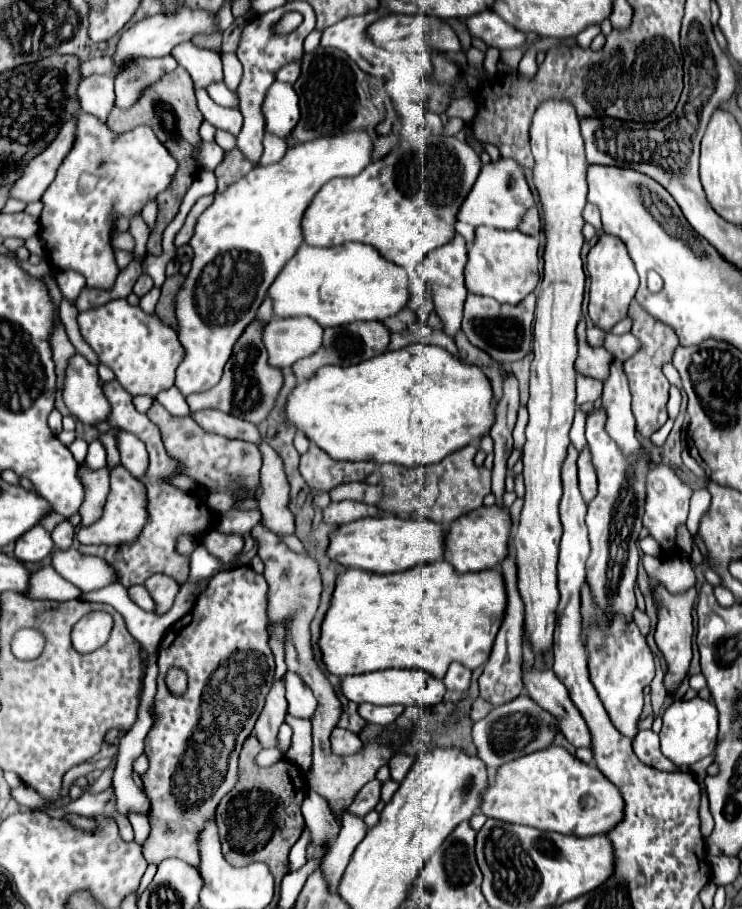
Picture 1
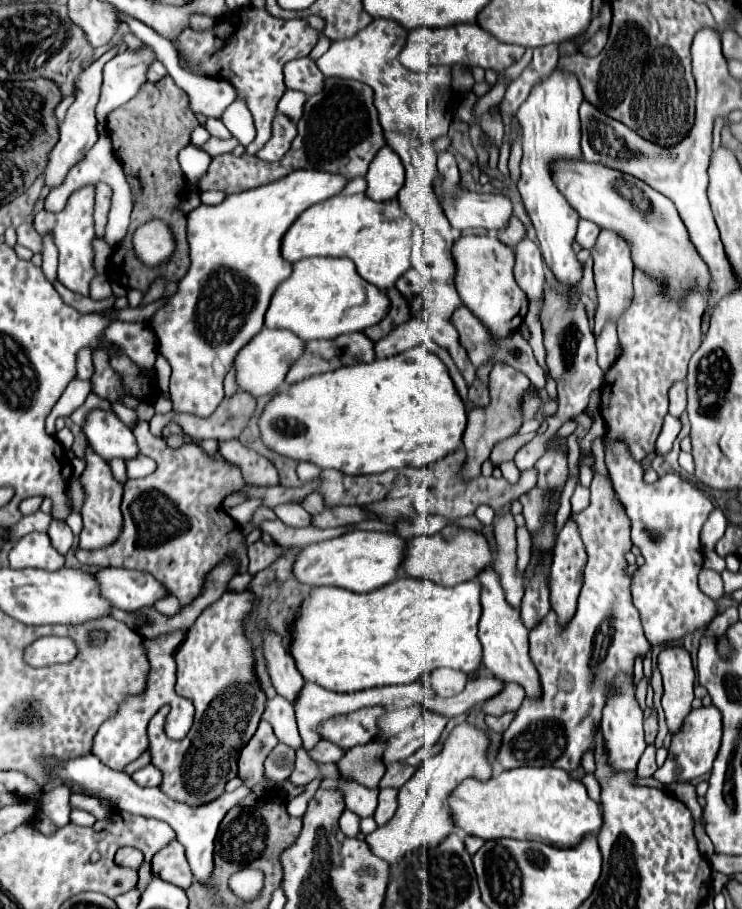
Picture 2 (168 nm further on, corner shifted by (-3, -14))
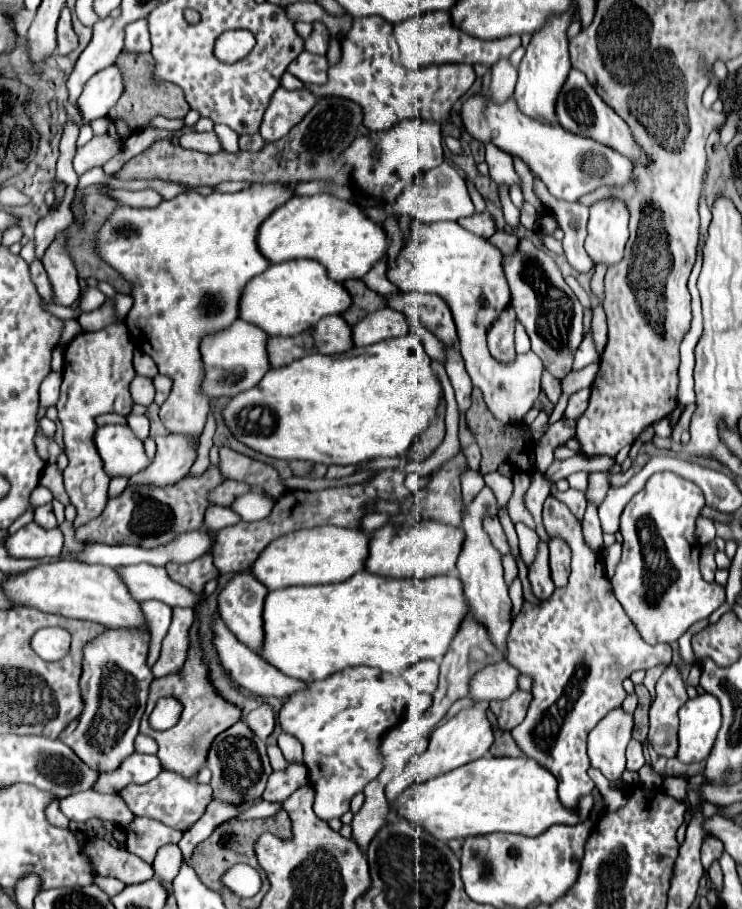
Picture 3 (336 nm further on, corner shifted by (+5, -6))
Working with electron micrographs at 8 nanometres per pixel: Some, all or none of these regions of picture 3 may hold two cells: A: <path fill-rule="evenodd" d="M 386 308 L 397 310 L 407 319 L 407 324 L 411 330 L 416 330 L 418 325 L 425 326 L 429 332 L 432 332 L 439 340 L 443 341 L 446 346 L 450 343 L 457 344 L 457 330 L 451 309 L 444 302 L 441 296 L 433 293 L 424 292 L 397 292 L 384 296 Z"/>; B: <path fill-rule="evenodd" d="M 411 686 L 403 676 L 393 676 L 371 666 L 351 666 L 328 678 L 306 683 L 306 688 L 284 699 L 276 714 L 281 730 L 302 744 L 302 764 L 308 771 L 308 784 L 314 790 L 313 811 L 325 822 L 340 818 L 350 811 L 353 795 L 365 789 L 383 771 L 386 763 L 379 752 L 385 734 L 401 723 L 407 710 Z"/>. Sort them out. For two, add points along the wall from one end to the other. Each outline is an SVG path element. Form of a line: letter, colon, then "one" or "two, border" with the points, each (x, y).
A: one
B: one

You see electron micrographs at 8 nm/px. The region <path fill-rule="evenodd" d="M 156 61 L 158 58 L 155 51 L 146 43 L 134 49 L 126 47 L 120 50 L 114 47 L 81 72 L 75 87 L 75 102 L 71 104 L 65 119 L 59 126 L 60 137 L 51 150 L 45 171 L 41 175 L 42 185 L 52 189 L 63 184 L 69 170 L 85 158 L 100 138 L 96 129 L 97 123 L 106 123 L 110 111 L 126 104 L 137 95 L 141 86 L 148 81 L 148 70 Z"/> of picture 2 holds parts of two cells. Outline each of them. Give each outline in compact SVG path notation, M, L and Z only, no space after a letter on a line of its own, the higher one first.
M151 46L122 49L106 62L102 71L100 98L96 106L98 123L106 123L107 115L137 95L147 82L149 68L158 61Z
M114 47L111 51L103 54L101 58L92 62L91 66L88 66L84 72L81 72L75 87L75 102L71 104L69 110L67 110L65 119L59 126L60 137L55 147L53 147L53 150L51 150L45 171L43 171L41 175L42 185L48 186L51 189L61 186L65 178L67 178L69 170L85 158L85 155L89 153L89 150L93 148L98 138L100 138L96 129L98 123L96 118L96 106L100 98L102 71L106 62L115 57L120 51L118 47Z

